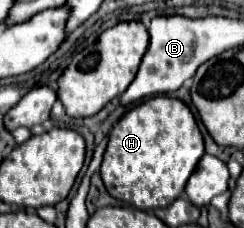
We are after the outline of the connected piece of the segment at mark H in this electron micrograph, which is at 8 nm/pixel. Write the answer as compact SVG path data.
M156 95L128 109L112 127L100 177L114 199L140 211L154 211L180 197L202 155L204 141L192 111L180 99Z

